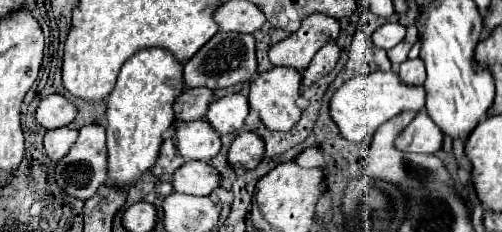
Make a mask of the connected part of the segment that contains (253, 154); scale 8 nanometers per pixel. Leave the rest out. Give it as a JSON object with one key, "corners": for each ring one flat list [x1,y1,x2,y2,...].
{"corners":[[240,132,228,152,228,162,236,170,252,170,264,158,264,142,256,132]]}

